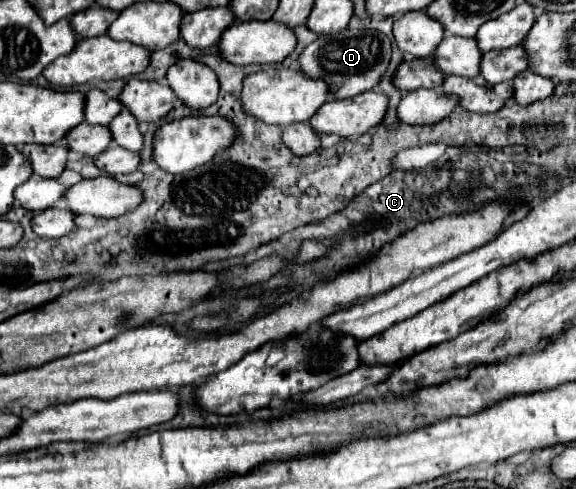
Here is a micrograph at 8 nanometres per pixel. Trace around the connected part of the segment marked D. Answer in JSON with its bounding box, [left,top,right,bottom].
[299,30,391,100]

